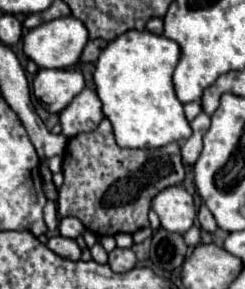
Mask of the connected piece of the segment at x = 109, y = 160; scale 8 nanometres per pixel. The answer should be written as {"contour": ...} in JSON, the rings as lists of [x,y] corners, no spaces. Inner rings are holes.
{"contour":[[[105,130],[97,134],[97,144],[91,146],[91,132],[77,134],[67,142],[63,156],[63,176],[65,182],[57,198],[57,214],[61,218],[75,216],[93,234],[133,234],[149,226],[147,212],[151,208],[151,198],[167,186],[181,184],[185,168],[181,162],[179,144],[171,142],[153,150],[127,150],[119,148],[113,132]]]}

